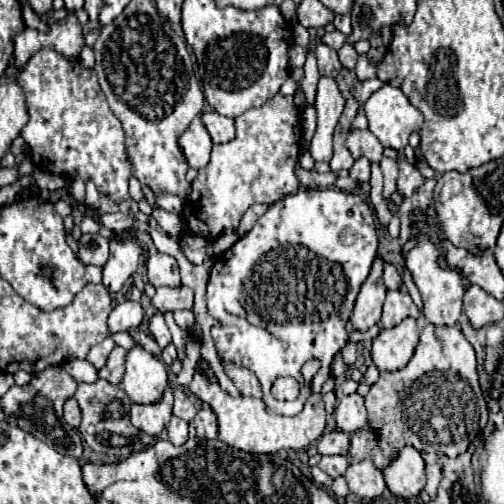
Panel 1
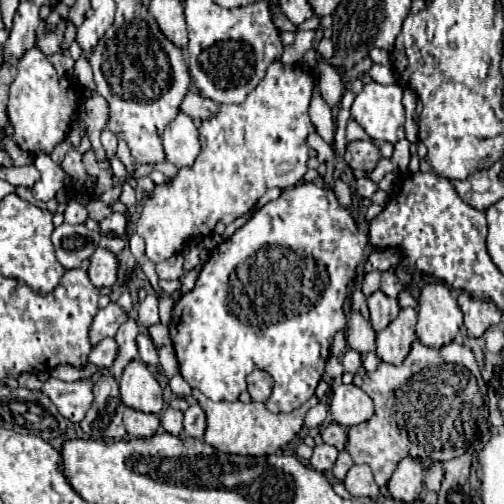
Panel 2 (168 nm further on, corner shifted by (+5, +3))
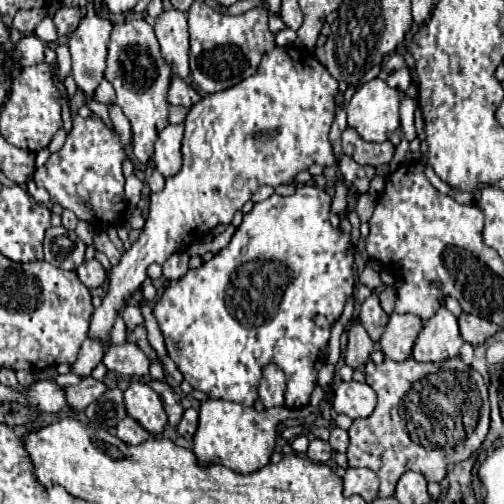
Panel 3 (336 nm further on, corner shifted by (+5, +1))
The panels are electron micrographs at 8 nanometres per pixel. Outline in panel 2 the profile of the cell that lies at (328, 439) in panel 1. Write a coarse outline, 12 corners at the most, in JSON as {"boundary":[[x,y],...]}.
{"boundary":[[328,424],[322,440],[344,450],[346,430],[340,424]]}

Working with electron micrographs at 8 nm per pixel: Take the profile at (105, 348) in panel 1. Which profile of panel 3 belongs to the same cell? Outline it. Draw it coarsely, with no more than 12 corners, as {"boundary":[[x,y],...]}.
{"boundary":[[136,344],[110,346],[104,366],[130,378],[148,376],[148,358]]}

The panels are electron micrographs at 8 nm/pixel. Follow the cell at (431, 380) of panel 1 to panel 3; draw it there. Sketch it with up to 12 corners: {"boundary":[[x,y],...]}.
{"boundary":[[460,358],[368,360],[378,394],[349,467],[380,498],[440,482],[488,434],[488,388]]}

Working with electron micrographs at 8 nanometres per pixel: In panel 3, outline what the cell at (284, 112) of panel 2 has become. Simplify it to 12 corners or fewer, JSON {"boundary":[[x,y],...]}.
{"boundary":[[298,46],[190,108],[88,338],[260,186],[335,164],[338,80]]}

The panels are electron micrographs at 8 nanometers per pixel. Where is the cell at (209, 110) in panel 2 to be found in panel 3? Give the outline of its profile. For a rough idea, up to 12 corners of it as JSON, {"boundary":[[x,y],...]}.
{"boundary":[[172,76],[170,104],[190,108],[200,100],[192,86]]}

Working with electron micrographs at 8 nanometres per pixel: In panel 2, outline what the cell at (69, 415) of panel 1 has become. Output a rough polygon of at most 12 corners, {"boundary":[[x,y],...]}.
{"boundary":[[20,374],[18,384],[42,390],[58,412],[80,422],[92,404],[92,382]]}

